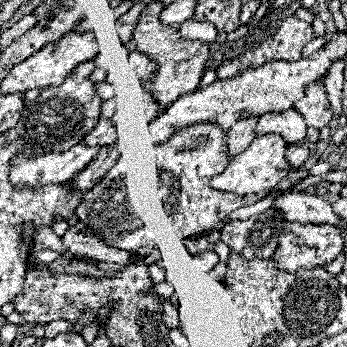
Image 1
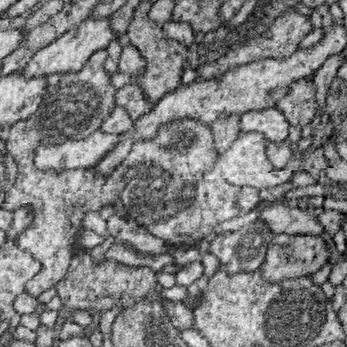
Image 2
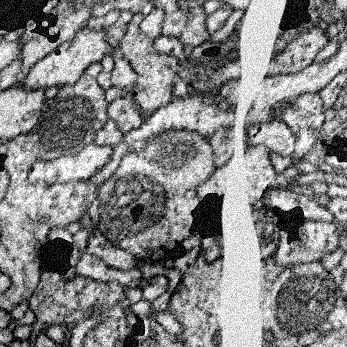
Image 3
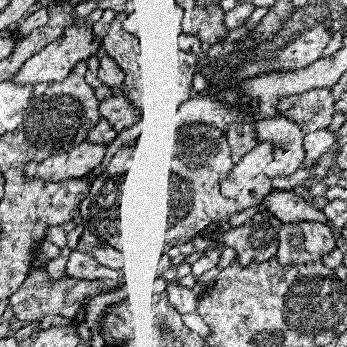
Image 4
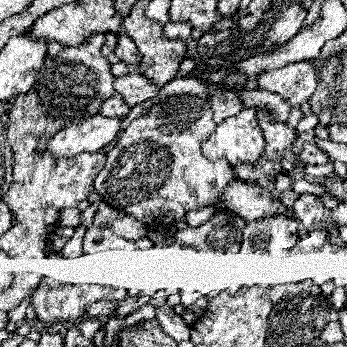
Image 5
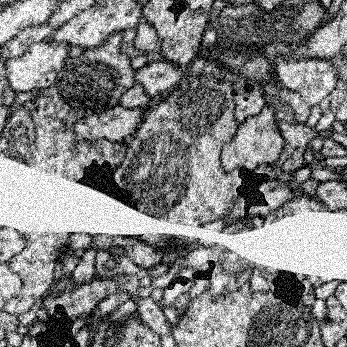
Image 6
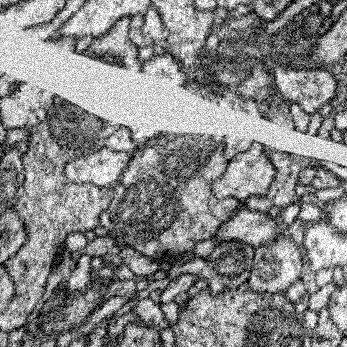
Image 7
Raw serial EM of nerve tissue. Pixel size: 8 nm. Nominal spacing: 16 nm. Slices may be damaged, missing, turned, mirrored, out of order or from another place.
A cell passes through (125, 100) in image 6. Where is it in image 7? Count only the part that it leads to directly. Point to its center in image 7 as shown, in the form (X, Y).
(121, 141)

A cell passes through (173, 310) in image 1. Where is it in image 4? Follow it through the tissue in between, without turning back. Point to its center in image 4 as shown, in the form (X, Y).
(182, 298)

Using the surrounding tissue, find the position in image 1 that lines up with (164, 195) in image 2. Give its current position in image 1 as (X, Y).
(127, 209)

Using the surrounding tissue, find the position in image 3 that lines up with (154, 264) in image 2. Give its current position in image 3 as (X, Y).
(122, 279)

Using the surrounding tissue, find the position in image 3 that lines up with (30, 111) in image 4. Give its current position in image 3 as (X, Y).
(45, 113)

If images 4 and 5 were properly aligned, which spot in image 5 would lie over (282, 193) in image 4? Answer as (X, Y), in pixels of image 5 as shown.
(247, 185)

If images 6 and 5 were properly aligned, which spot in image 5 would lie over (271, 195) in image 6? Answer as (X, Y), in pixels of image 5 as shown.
(252, 200)

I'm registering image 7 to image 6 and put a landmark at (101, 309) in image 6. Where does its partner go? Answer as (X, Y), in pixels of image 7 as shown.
(96, 318)

